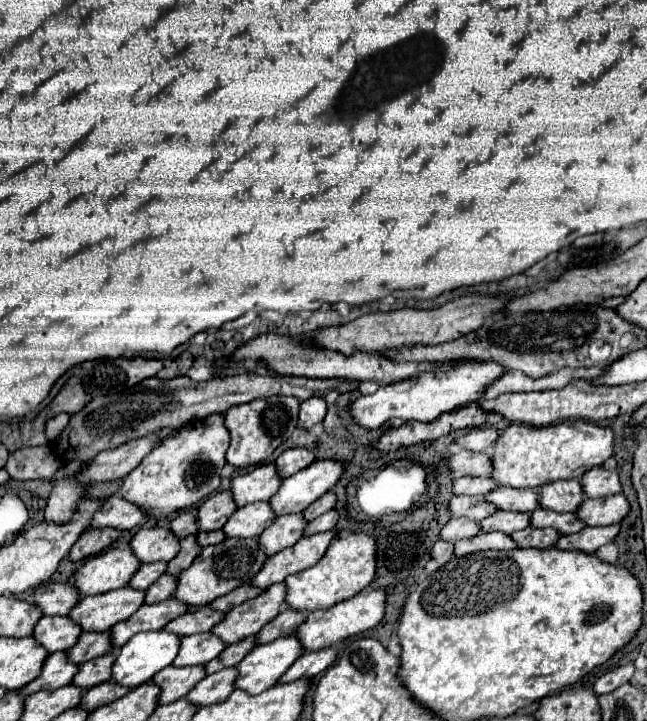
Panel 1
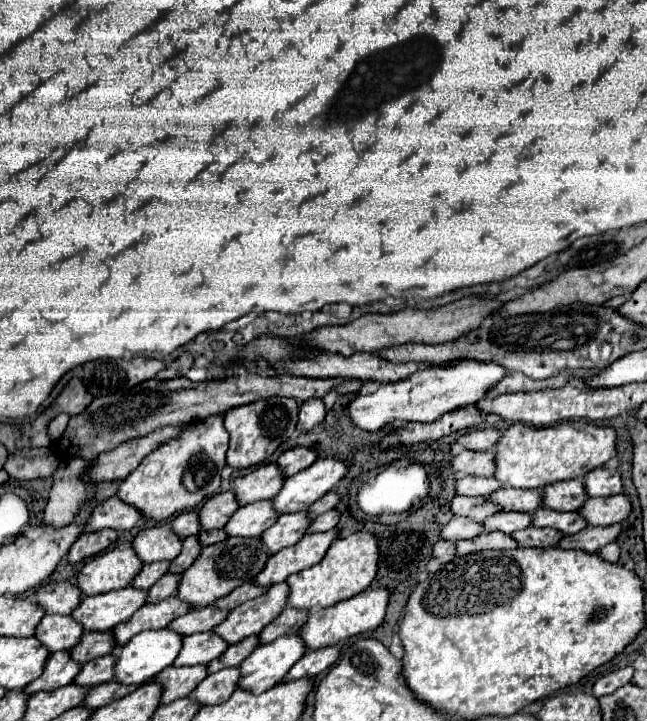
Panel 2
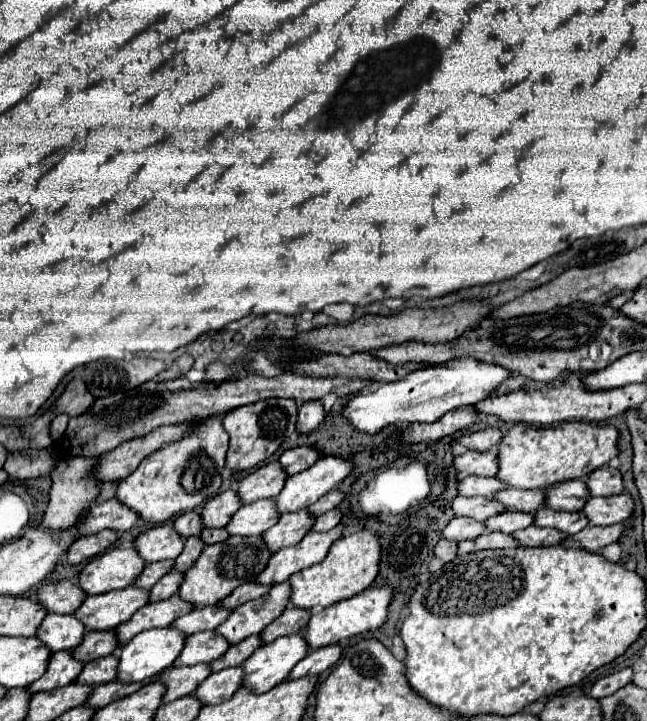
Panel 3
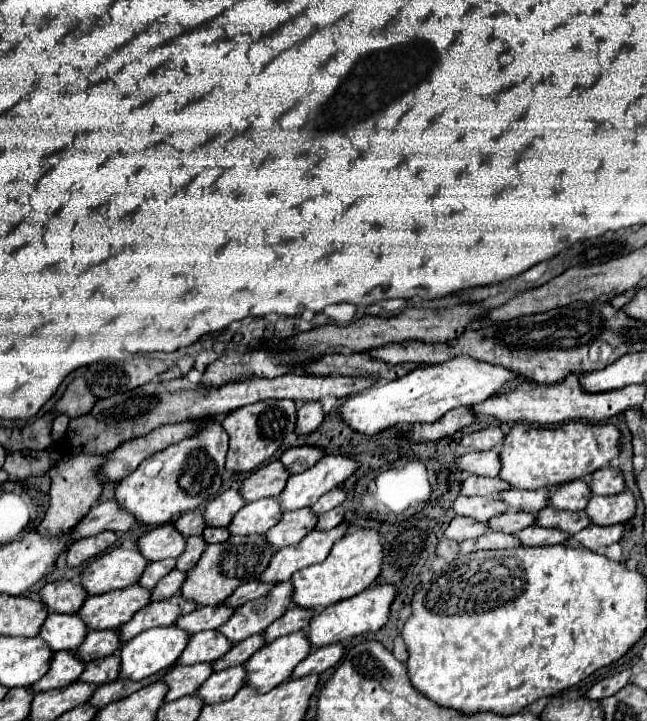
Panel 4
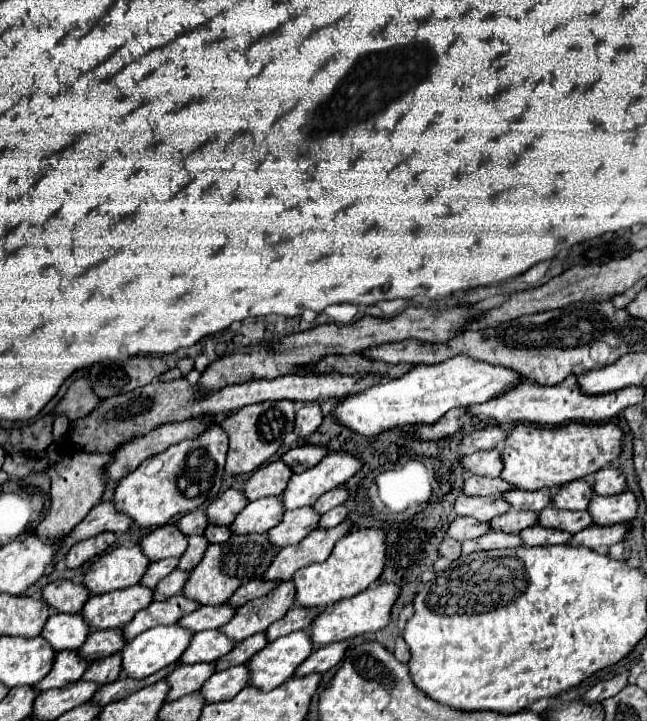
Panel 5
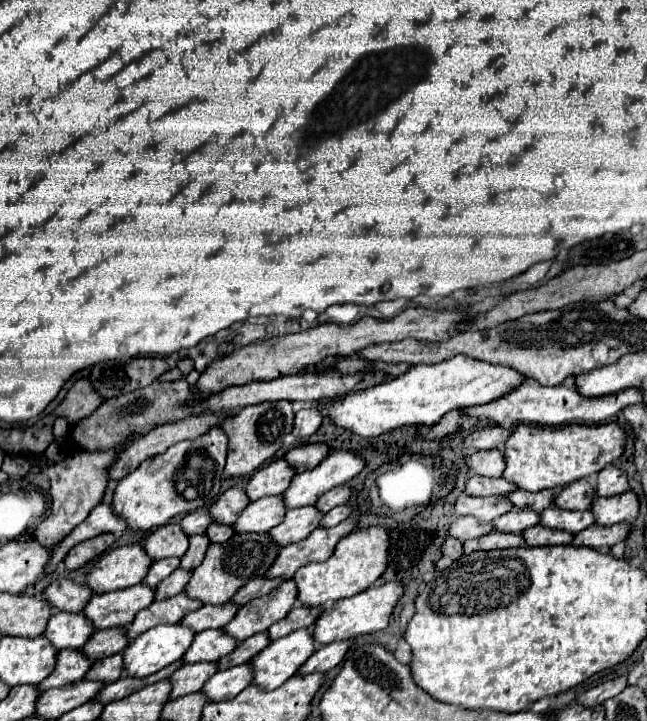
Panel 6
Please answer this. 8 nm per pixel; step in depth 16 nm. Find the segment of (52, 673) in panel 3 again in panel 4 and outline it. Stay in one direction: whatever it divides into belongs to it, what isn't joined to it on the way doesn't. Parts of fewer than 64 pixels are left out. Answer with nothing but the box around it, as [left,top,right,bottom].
[30,650,84,692]

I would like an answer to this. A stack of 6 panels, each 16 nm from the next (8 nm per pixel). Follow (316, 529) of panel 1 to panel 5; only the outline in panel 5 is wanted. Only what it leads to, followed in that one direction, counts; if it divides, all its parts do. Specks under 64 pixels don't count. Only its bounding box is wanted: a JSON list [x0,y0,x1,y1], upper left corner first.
[318,506,348,530]

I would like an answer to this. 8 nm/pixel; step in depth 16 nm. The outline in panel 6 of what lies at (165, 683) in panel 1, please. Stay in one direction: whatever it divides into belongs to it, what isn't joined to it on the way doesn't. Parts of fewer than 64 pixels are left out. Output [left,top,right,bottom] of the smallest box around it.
[168,662,216,700]

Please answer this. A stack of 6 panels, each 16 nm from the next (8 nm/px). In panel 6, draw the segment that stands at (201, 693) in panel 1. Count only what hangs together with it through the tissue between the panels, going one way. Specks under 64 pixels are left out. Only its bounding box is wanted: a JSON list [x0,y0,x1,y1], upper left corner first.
[202,664,252,702]

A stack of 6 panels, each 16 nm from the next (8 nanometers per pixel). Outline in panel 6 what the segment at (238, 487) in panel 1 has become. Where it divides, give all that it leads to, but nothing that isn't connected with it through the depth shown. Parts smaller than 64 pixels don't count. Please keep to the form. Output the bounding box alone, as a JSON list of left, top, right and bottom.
[246,460,296,500]

